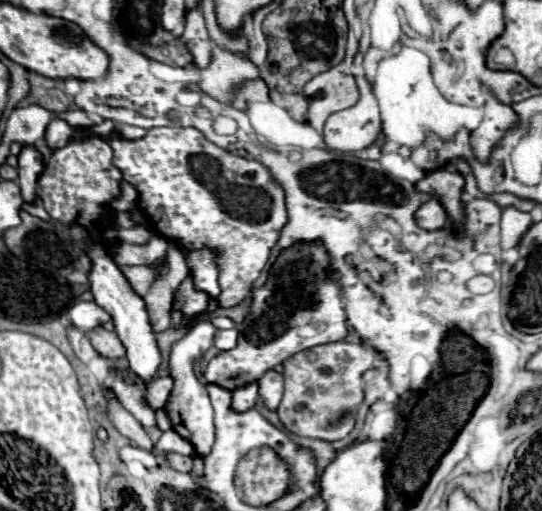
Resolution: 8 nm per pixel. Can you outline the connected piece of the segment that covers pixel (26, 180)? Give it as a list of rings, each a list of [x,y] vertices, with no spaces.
[[[22,147],[18,155],[18,183],[26,203],[32,203],[36,197],[36,185],[42,171],[44,171],[42,155],[34,147]]]

